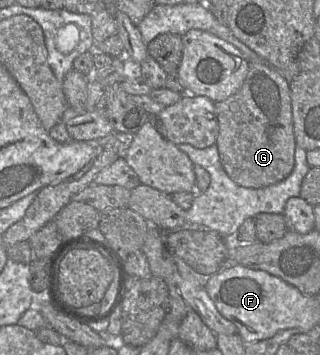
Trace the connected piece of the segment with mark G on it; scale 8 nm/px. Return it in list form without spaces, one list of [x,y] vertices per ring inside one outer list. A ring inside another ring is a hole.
[[[250,63],[241,88],[225,100],[214,102],[219,132],[216,140],[220,161],[228,176],[246,188],[263,188],[287,178],[295,166],[296,139],[293,129],[289,81],[275,68],[262,63]]]

